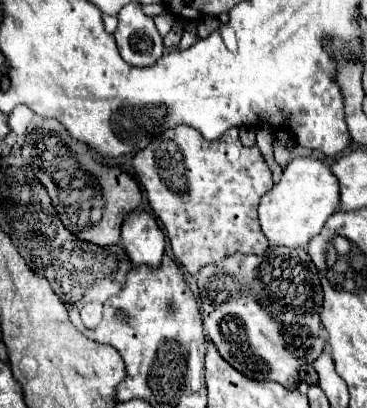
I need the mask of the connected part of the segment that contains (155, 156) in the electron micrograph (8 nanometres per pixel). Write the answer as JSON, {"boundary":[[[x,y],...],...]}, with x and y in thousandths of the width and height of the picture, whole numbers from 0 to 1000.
{"boundary":[[[512,306],[452,316],[425,341],[414,341],[398,365],[365,380],[360,409],[365,409],[365,429],[376,449],[398,468],[409,512],[447,547],[480,640],[518,674],[540,674],[545,654],[567,645],[589,645],[643,615],[714,625],[730,610],[730,591],[714,576],[698,512],[703,512],[708,483],[730,473],[747,453],[741,424],[725,395],[714,390],[714,375],[703,360],[665,360],[654,350],[649,311],[632,311],[627,321],[605,326],[578,350],[561,346],[545,331],[545,321]]]}

